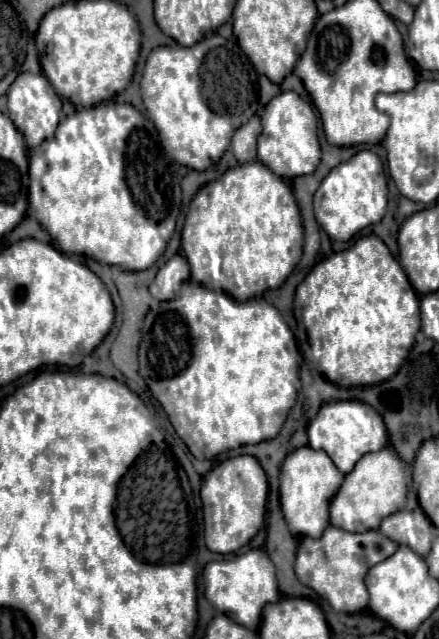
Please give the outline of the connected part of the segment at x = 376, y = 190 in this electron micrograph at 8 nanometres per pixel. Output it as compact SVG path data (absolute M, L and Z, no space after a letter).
M361 150L351 160L335 166L313 196L313 210L319 226L329 234L329 238L341 242L347 242L359 230L381 222L387 210L387 180L381 158L369 150Z

